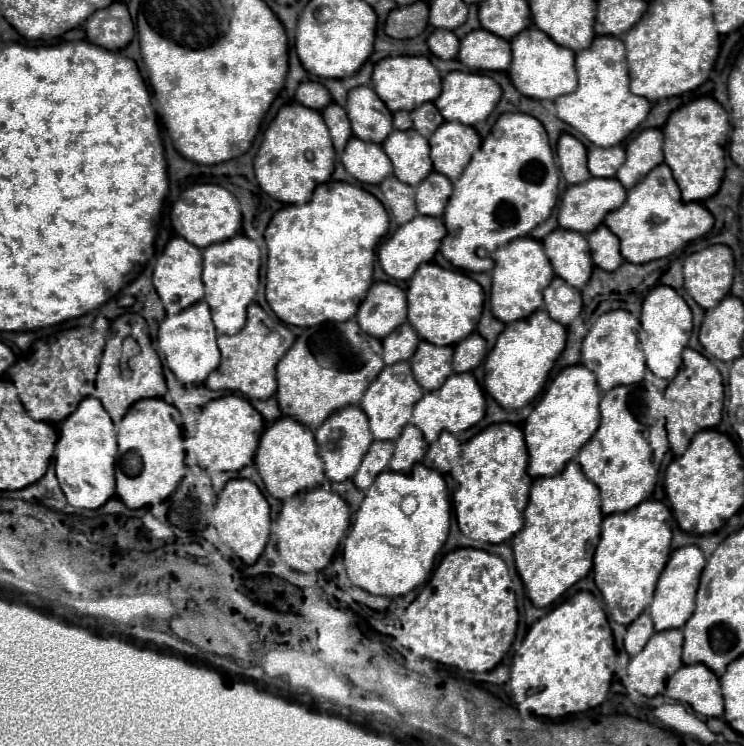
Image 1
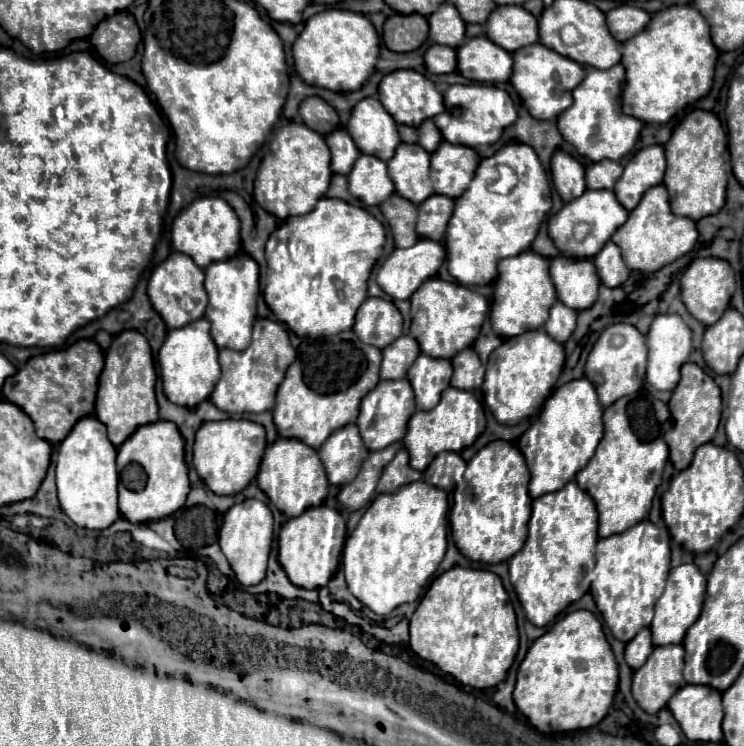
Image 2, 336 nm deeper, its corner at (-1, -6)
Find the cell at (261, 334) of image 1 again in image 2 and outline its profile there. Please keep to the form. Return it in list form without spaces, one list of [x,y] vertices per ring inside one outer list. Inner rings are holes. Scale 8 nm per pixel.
[[[257,319],[253,327],[251,345],[241,351],[221,349],[219,363],[223,375],[211,393],[211,403],[225,413],[263,413],[275,405],[275,393],[285,377],[287,367],[295,361],[295,349],[291,347],[287,327],[279,321]]]

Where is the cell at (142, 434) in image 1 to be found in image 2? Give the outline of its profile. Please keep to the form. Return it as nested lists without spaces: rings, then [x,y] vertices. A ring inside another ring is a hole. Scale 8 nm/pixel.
[[[157,421],[139,427],[117,449],[119,511],[127,521],[149,523],[165,519],[184,507],[189,493],[189,477],[183,457],[183,437],[171,421]]]

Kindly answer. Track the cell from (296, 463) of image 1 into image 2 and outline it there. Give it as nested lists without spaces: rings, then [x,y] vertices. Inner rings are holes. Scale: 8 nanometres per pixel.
[[[279,437],[273,445],[267,447],[263,463],[259,467],[257,485],[271,499],[271,503],[287,517],[301,515],[303,511],[307,511],[307,507],[323,505],[329,491],[327,475],[323,471],[323,463],[317,451],[307,447],[305,443],[299,443],[299,439],[283,437]]]

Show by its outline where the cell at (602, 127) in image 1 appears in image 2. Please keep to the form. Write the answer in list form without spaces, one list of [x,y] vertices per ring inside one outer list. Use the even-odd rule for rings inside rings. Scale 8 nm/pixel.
[[[615,65],[607,71],[601,69],[587,69],[583,83],[573,91],[573,105],[559,115],[557,127],[567,143],[571,143],[579,155],[587,157],[589,161],[623,159],[633,147],[639,137],[643,123],[635,117],[623,115],[621,111],[621,87],[625,81],[625,71],[621,65]]]

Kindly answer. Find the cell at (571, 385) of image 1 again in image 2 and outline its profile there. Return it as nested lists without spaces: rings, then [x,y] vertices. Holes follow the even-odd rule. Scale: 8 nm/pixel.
[[[575,379],[561,385],[541,410],[540,419],[518,439],[518,448],[530,472],[529,495],[533,499],[563,489],[593,457],[603,437],[603,407],[595,395],[595,387],[587,379]]]

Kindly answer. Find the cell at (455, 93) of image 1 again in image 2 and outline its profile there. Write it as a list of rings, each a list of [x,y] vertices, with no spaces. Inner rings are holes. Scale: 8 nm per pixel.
[[[451,85],[445,91],[445,111],[439,113],[433,121],[439,127],[445,141],[455,145],[465,145],[475,149],[477,145],[493,145],[503,131],[513,125],[517,119],[517,111],[509,93],[493,87],[493,85]]]

